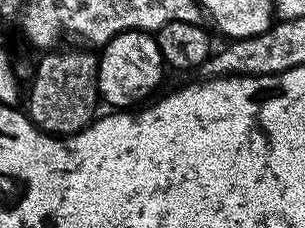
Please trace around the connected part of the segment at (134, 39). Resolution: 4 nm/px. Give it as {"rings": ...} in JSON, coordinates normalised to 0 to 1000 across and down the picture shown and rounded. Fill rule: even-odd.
{"rings":[[[410,127],[374,171],[361,171],[321,232],[321,382],[338,456],[380,487],[420,487],[502,421],[544,325],[544,289],[518,224],[518,189],[495,140]]]}

